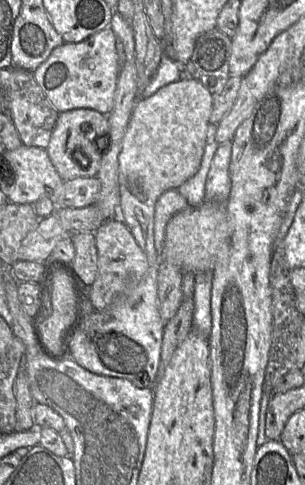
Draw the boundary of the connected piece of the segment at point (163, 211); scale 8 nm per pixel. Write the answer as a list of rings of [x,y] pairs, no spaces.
[[[170,189],[158,198],[155,205],[153,235],[154,246],[159,258],[164,246],[165,228],[168,221],[187,207],[187,200],[177,189]]]

